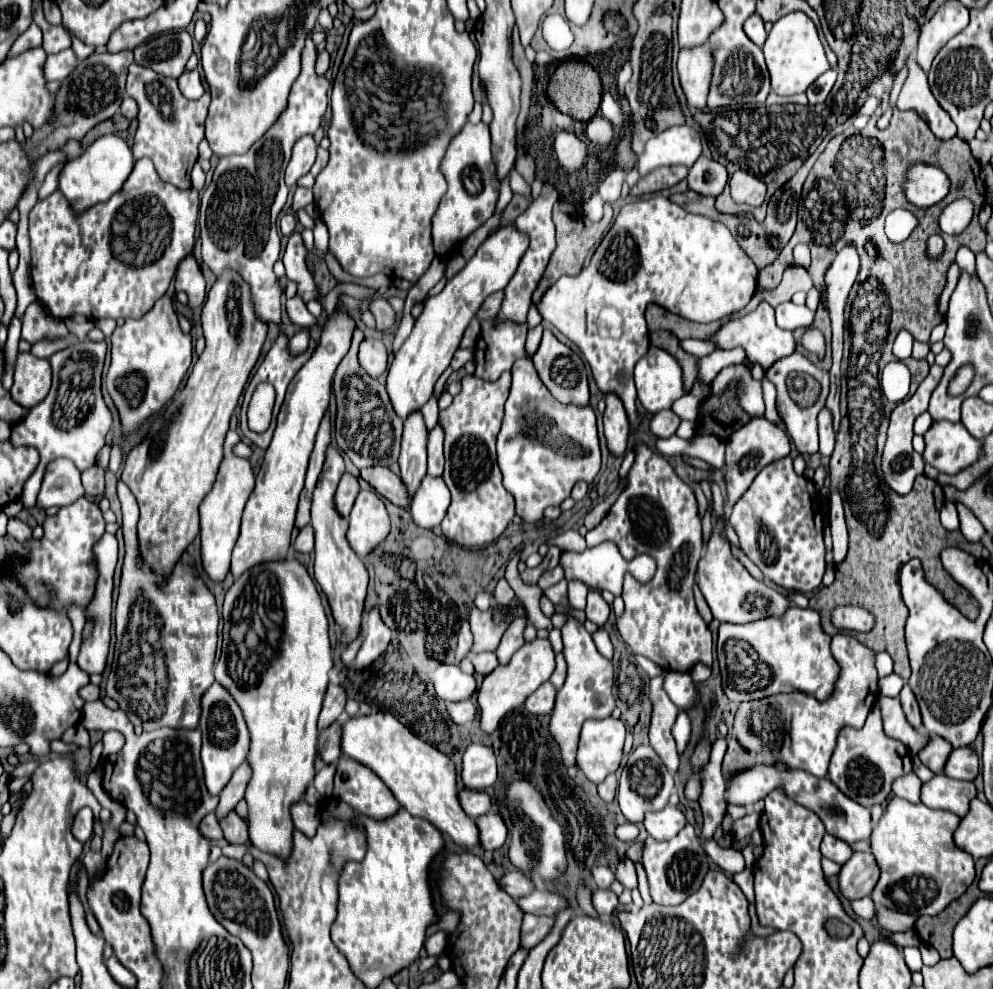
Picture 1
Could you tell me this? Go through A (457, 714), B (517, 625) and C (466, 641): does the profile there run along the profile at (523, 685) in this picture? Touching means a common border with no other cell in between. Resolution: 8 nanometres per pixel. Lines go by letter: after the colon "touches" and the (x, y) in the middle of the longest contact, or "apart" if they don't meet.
A: touches (477, 713)
B: touches (512, 654)
C: apart

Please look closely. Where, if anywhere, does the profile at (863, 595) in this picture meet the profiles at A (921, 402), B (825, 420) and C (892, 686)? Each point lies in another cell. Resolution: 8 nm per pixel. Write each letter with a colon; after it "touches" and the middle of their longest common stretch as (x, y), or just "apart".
A: touches (895, 491)
B: touches (834, 444)
C: touches (900, 676)

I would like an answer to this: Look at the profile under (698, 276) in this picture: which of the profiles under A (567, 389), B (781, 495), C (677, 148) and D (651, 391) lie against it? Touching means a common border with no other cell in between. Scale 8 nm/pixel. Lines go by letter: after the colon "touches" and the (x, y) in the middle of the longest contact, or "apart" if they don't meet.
A: touches (583, 358)
B: apart
C: apart
D: touches (634, 380)

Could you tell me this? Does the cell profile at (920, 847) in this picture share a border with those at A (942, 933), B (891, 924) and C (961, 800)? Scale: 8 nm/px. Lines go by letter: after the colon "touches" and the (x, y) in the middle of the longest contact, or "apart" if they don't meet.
A: touches (945, 907)
B: touches (897, 910)
C: touches (941, 809)

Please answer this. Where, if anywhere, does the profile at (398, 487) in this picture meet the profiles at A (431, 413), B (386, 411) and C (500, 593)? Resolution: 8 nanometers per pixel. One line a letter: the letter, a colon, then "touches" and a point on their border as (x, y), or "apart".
A: apart
B: touches (374, 466)
C: apart

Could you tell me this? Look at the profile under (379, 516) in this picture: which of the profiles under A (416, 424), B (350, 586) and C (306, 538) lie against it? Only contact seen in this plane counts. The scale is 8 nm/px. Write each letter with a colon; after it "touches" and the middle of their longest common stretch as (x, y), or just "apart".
A: apart
B: touches (349, 543)
C: apart

